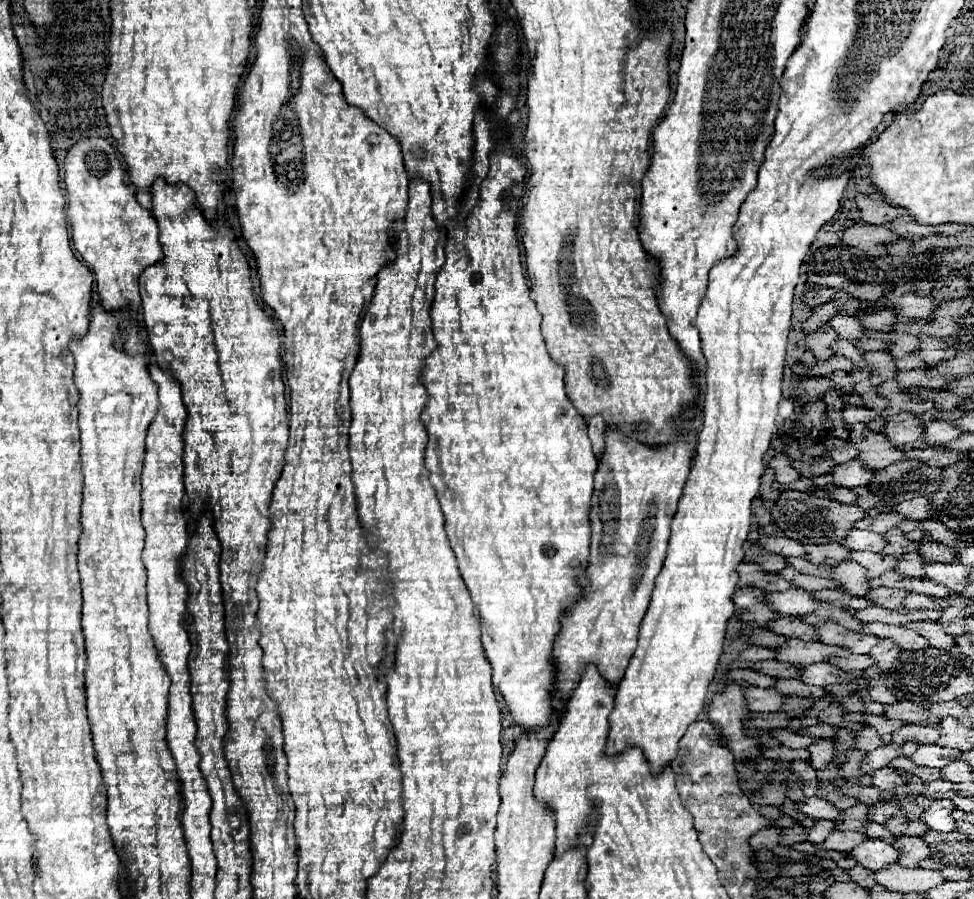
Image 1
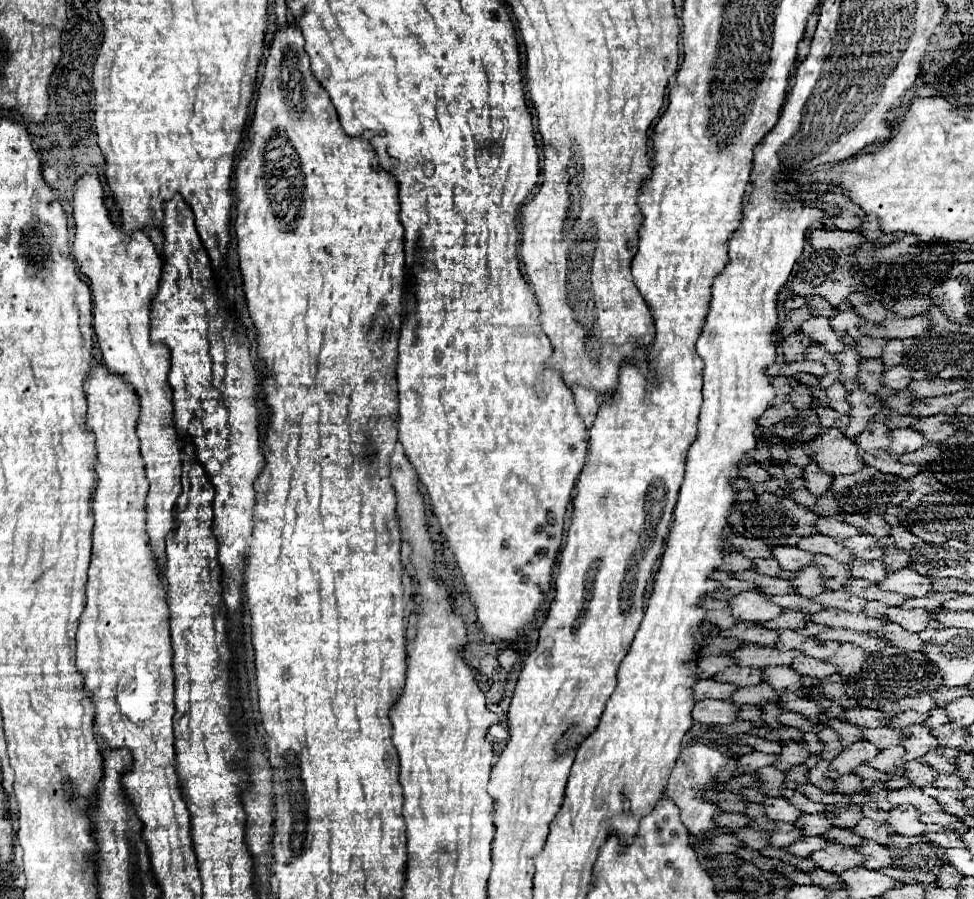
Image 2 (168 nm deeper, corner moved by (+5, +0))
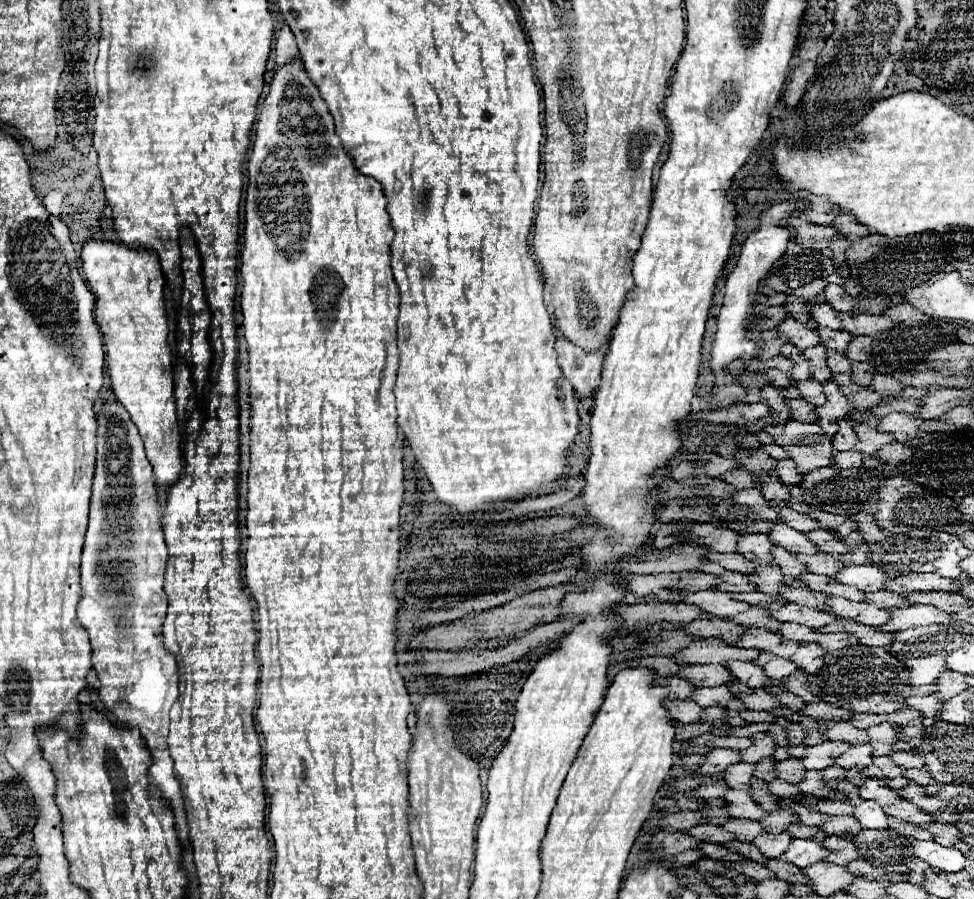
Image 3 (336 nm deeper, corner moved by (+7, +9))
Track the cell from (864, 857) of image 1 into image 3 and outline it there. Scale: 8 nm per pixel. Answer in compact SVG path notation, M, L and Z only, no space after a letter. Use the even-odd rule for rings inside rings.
M793 840L789 848L783 852L785 860L795 864L797 868L813 866L815 862L821 862L829 854L831 854L829 850L825 850L819 842L813 842L813 840Z

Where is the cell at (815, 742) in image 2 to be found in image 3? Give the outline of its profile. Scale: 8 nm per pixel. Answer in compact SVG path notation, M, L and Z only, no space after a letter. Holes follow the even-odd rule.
M773 723L767 734L773 738L777 746L784 747L788 745L787 735L784 729L778 724Z

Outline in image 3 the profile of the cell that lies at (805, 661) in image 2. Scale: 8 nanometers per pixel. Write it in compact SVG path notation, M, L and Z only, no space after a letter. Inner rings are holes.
M761 652L757 656L757 660L753 660L757 666L763 668L765 676L771 678L771 680L781 680L789 674L793 674L797 668L791 660L785 660L785 658L779 658L775 654L769 654L769 652Z

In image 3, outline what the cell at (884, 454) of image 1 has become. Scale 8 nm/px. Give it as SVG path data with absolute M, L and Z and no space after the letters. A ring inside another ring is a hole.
M787 420L783 426L783 434L775 436L775 444L783 446L789 452L789 458L795 460L799 474L829 466L833 458L831 440L821 432L817 424Z

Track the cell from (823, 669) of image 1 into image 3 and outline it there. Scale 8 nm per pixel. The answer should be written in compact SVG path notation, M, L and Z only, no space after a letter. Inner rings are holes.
M733 660L727 662L725 668L729 668L729 672L743 684L751 686L751 688L767 688L769 680L765 678L765 674L761 674L761 670L753 664L753 662L741 662L741 660Z

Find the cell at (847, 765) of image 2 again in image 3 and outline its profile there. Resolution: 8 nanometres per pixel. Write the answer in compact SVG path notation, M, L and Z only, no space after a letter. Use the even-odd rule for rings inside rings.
M823 742L817 746L811 746L805 750L801 762L805 770L823 770L827 766L835 764L835 758L845 752L849 748L849 744L845 742Z

